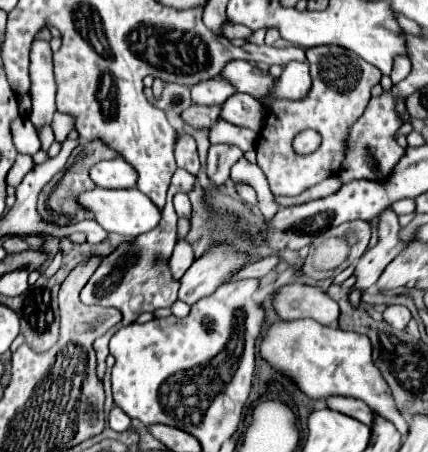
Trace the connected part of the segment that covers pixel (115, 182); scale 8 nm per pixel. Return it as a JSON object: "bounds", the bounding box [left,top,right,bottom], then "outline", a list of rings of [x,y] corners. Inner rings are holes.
{"bounds":[91,158,137,188],"outline":[[[123,158],[99,162],[91,168],[91,180],[99,188],[135,188],[137,172]]]}

